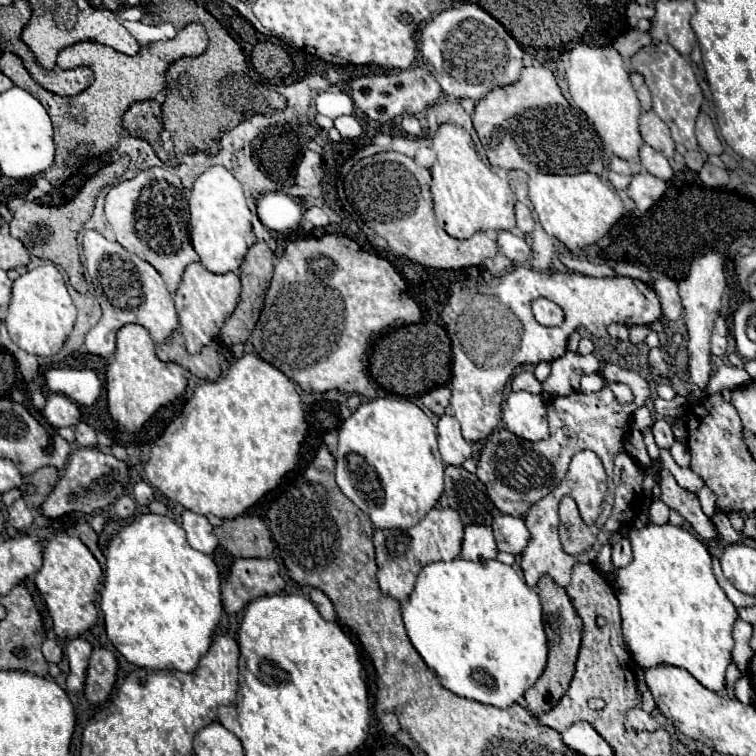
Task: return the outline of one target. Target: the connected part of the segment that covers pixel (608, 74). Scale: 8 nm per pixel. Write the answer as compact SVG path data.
M576 44L570 50L570 70L566 70L570 96L576 106L588 116L604 146L624 160L638 160L638 150L644 144L638 132L640 102L630 82L624 58L616 48L590 48Z

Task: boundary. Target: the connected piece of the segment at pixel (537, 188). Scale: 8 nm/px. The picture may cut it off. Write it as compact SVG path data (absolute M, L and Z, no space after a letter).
M536 172L528 180L528 196L534 204L542 228L564 242L570 250L598 242L622 216L624 206L616 190L600 180L598 174L542 174Z

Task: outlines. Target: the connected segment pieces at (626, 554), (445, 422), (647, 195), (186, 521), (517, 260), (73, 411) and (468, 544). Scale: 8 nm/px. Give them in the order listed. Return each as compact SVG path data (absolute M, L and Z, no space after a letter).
M624 536L612 546L612 564L616 570L620 570L622 566L630 564L633 559L632 548L629 539Z
M444 414L438 420L438 448L442 460L452 466L460 466L466 458L470 458L472 446L462 438L460 424L458 420L454 420L454 416Z
M642 170L632 176L632 182L630 182L626 194L636 202L640 212L646 212L664 194L664 190L666 190L664 180Z
M184 510L182 512L182 520L180 520L182 528L186 530L186 538L188 538L188 544L194 548L194 550L200 550L204 554L212 554L218 546L218 538L214 534L214 528L210 526L210 522L200 516L200 514L194 514L190 510Z
M500 230L496 234L496 242L500 250L514 262L514 264L524 264L530 258L530 246L522 236L516 236L510 230Z
M50 394L46 398L46 406L44 406L44 418L54 426L54 428L62 428L62 426L74 426L80 420L80 410L78 406L66 398L64 394Z
M478 524L466 526L462 554L460 554L464 560L488 560L496 558L496 552L498 552L496 542L488 526L478 526Z

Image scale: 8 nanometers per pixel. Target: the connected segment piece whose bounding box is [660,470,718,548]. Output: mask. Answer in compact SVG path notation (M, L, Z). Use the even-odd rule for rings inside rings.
M662 470L662 480L660 480L660 490L662 490L662 496L660 500L664 500L670 508L674 508L676 512L680 512L684 516L684 520L712 546L716 548L718 546L718 534L716 534L716 528L714 524L710 522L710 518L702 512L700 508L700 500L694 492L688 492L684 488L678 486L676 478L668 472L668 470Z

